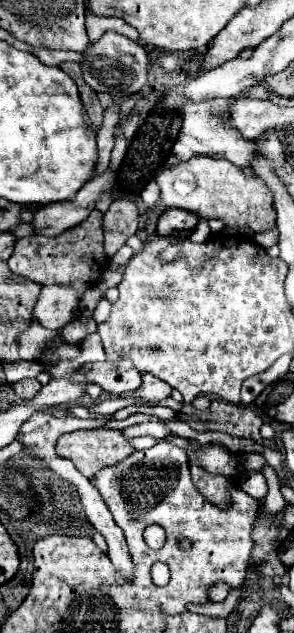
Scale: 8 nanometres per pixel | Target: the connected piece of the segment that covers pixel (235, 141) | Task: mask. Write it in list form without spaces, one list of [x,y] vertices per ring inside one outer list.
[[[215,98],[215,100],[207,100],[207,102],[187,102],[183,108],[183,126],[179,132],[179,138],[173,146],[173,158],[177,160],[189,160],[191,156],[219,156],[225,158],[237,166],[251,166],[253,156],[257,154],[257,148],[251,140],[241,138],[241,134],[229,126],[217,126],[219,120],[225,118],[225,114],[229,112],[229,100],[227,98]]]

